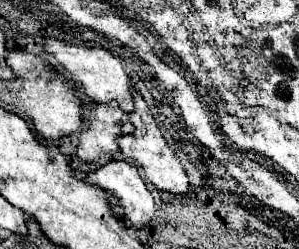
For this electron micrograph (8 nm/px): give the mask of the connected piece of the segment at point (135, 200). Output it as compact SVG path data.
M110 161L88 175L86 181L116 195L118 201L112 201L114 211L120 213L130 227L142 229L156 217L156 203L136 165Z

